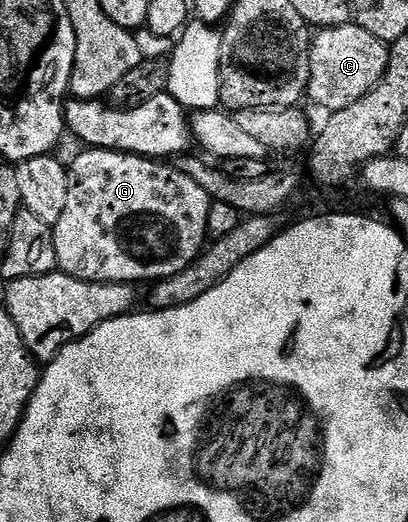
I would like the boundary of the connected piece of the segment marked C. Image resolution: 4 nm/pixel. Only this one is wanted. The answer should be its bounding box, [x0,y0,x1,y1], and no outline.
[306,22,388,114]

